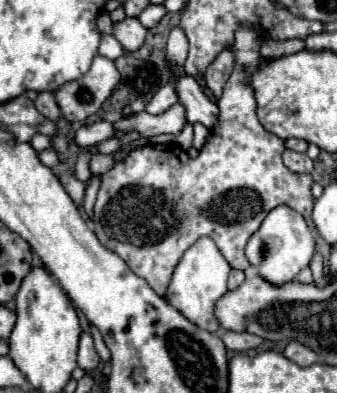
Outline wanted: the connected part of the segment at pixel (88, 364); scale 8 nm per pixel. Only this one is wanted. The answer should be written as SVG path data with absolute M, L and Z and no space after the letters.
M82 333L80 337L80 349L78 349L78 367L84 369L86 373L94 371L100 365L100 357L94 349L94 341L90 333Z

